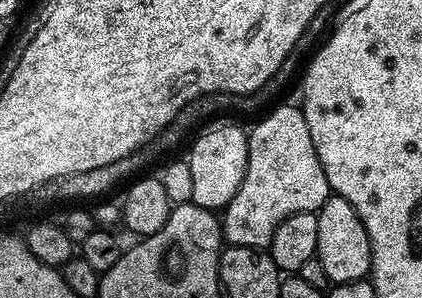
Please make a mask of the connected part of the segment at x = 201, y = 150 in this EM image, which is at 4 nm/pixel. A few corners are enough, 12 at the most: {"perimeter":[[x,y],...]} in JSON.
{"perimeter":[[214,123],[193,138],[192,202],[215,211],[240,191],[247,130]]}

